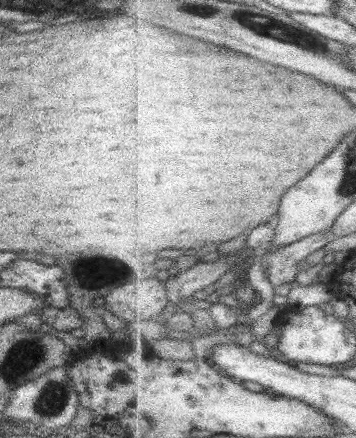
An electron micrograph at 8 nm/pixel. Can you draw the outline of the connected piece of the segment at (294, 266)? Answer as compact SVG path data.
M332 230L301 239L276 252L268 253L263 260L263 269L268 272L276 286L294 283L298 279L296 275L300 271L300 261L310 258L312 253L316 253L334 240L336 234Z

